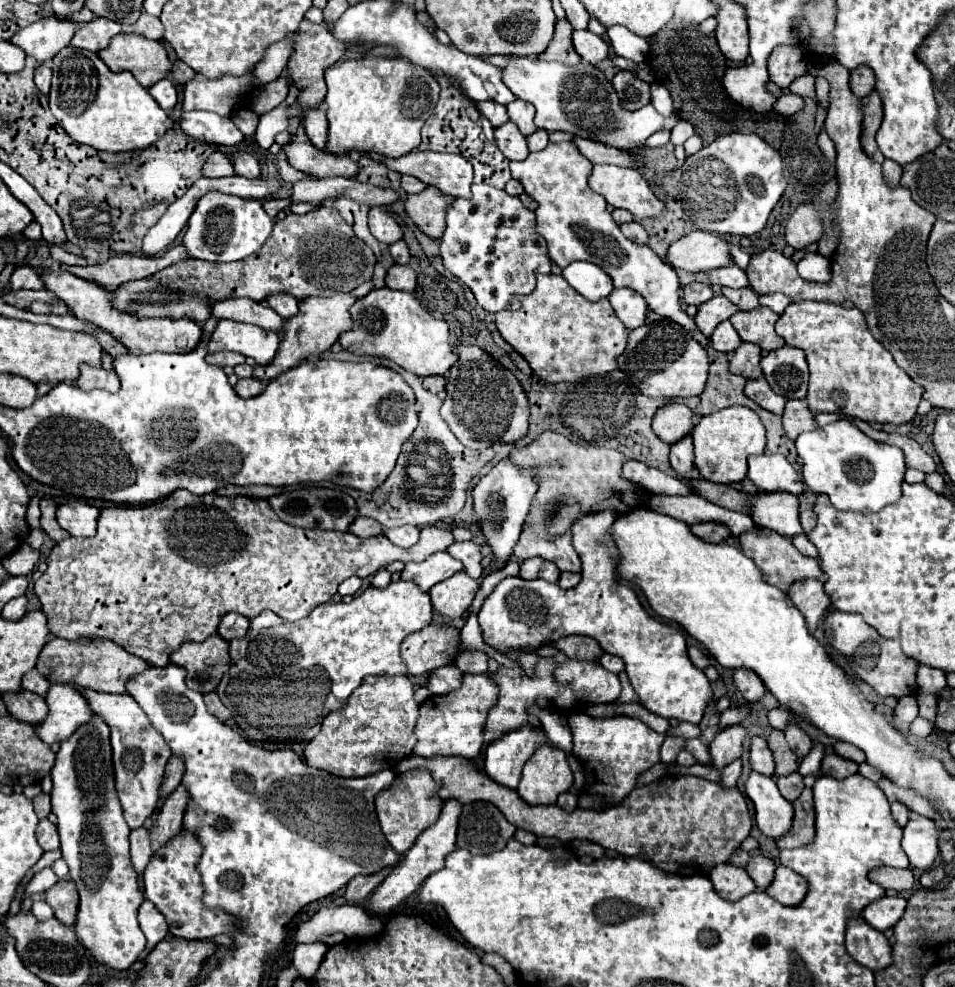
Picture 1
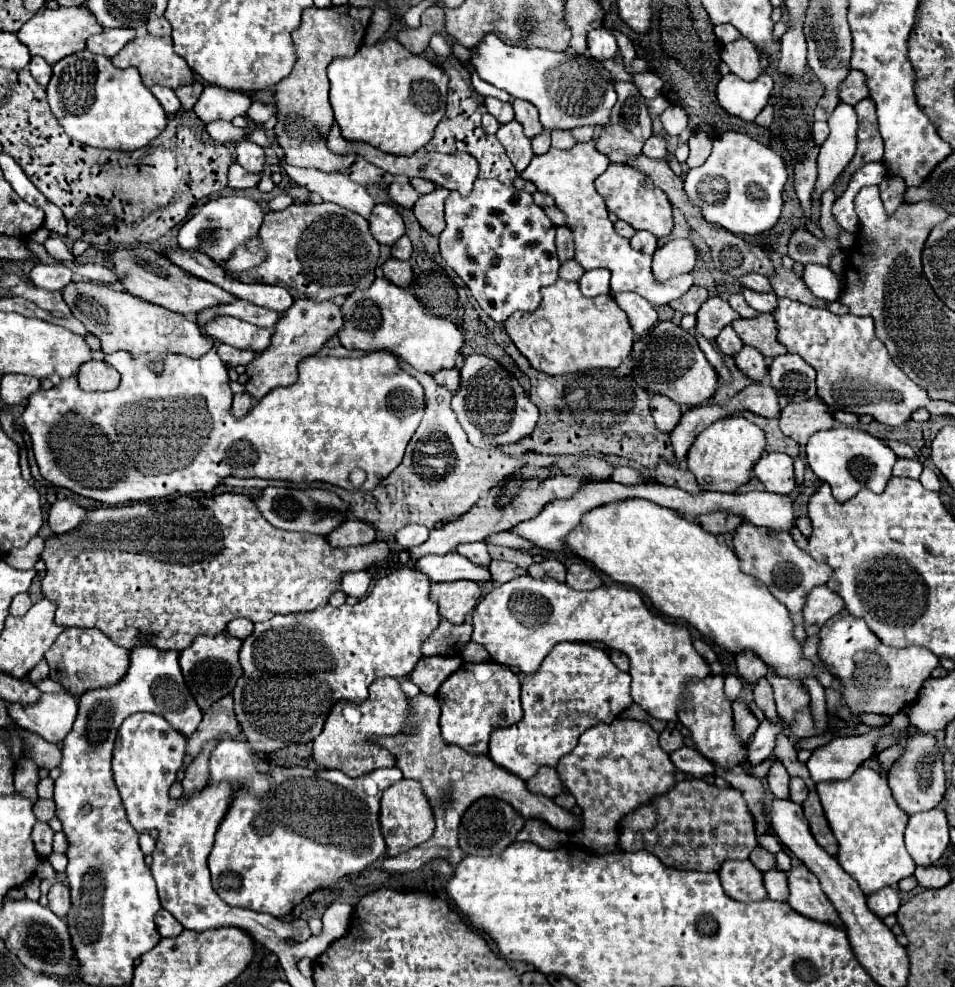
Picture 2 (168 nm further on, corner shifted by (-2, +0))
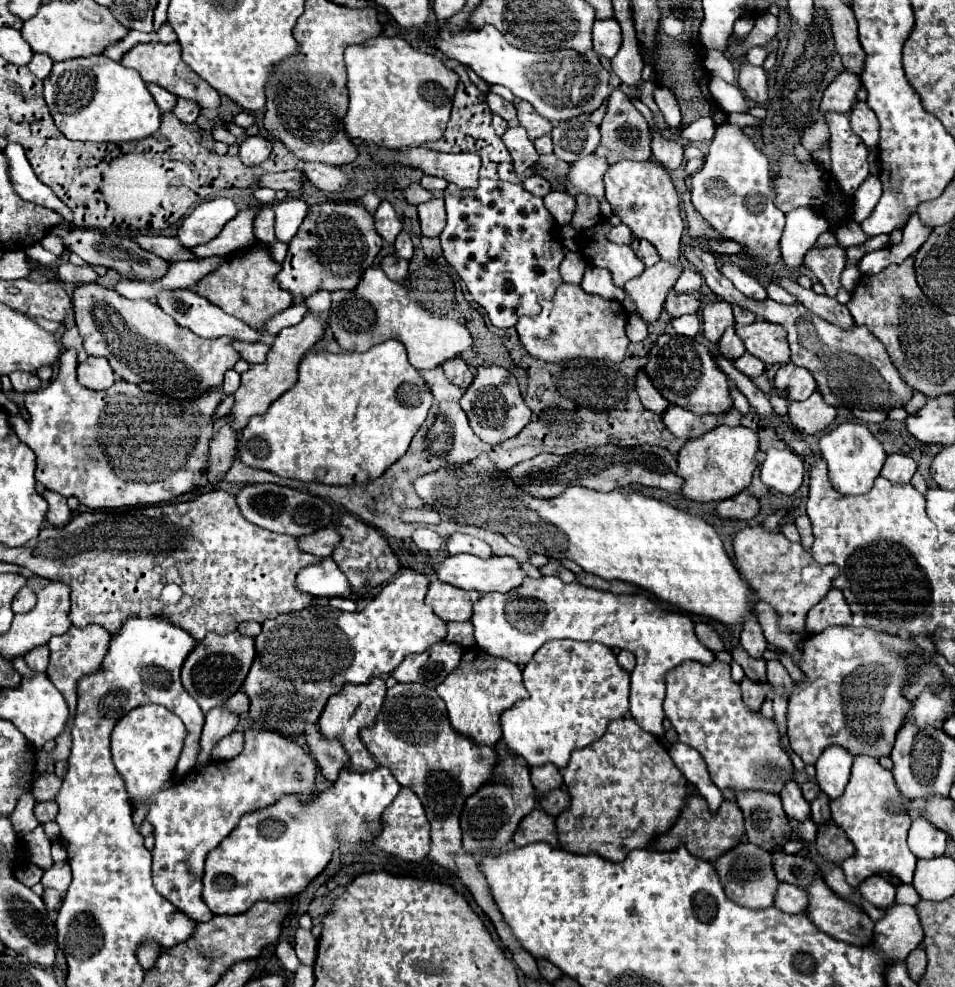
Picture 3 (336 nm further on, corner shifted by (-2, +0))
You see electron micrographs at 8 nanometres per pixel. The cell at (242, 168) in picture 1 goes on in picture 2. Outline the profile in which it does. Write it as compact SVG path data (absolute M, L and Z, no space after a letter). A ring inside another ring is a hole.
M242 139L240 143L236 143L236 163L240 163L246 171L250 173L260 173L264 167L264 149L258 147L256 143Z

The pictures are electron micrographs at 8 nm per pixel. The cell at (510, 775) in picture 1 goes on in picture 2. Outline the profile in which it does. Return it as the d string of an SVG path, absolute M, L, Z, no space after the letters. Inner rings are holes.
M558 643L548 657L542 661L536 677L524 677L522 681L522 709L524 717L512 727L496 729L490 737L488 757L508 773L528 781L540 765L556 765L560 757L572 753L578 737L596 723L610 723L632 703L630 697L630 675L620 671L608 657L606 651L590 647L588 643Z

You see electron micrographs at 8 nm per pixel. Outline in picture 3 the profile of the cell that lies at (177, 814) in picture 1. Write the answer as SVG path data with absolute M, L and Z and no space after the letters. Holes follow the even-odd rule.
M226 703L224 705L218 705L216 709L210 709L206 713L206 725L204 725L204 731L202 731L202 751L200 751L200 757L198 757L198 769L204 767L212 757L210 757L210 751L212 747L226 735L230 735L236 725L240 721L240 715L228 711Z

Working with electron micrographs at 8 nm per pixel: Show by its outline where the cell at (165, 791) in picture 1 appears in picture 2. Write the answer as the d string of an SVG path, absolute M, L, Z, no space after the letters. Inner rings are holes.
M226 695L220 701L216 701L210 709L204 711L202 725L196 729L196 733L192 733L186 739L186 755L184 755L184 761L182 761L184 767L194 761L194 757L200 753L200 749L208 741L222 739L226 735L236 737L236 733L238 733L238 721L234 717L232 705L234 705L232 695Z

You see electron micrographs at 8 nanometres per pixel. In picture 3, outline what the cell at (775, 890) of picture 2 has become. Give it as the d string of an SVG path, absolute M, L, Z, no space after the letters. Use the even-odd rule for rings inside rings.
M780 883L774 907L778 907L784 913L790 913L790 915L806 913L806 909L808 909L808 895L806 895L804 889L800 889L796 885Z

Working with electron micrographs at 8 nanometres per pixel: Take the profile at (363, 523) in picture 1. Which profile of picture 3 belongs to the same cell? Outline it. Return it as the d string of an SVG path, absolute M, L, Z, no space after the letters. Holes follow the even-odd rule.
M328 527L320 529L320 533L310 533L308 537L300 537L298 545L304 553L314 553L316 557L328 557L332 555L334 547L340 543L340 535Z

